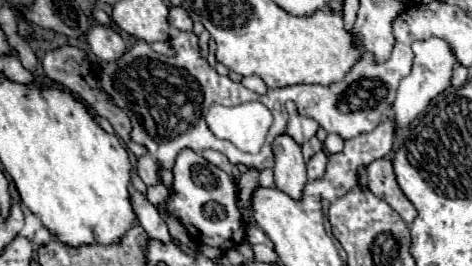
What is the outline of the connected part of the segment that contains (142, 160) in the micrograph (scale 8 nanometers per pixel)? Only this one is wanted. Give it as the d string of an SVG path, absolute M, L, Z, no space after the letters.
M142 154L138 158L138 176L144 180L144 184L156 184L158 182L158 174L156 174L156 162L152 160L150 154Z

